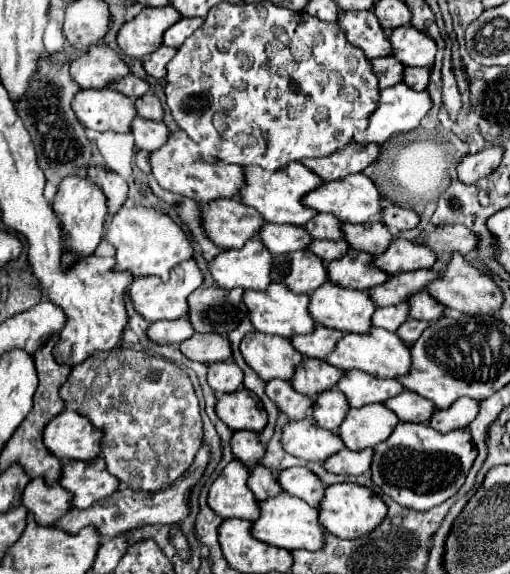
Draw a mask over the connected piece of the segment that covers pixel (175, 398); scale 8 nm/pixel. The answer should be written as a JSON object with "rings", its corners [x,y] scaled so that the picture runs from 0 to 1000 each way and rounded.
{"rings":[[[271,610],[196,613],[141,641],[122,693],[200,746],[200,787],[212,822],[259,854],[322,854],[380,805],[396,777],[388,693],[369,652],[345,634]]]}

